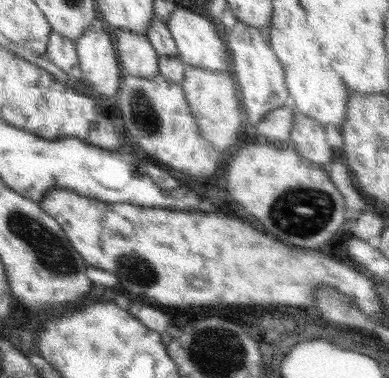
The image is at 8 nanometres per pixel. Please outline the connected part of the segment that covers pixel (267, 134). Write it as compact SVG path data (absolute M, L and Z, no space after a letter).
M287 106L270 111L270 113L255 126L258 137L260 137L260 139L278 141L277 144L280 146L288 146L290 131L292 131L292 125L294 125L295 113L296 111Z

